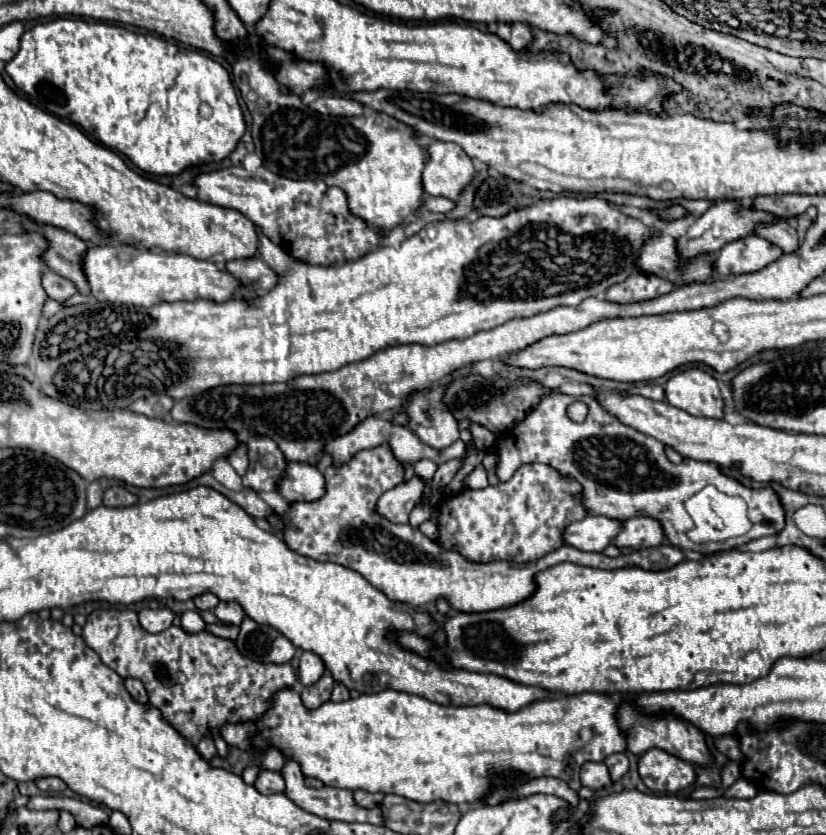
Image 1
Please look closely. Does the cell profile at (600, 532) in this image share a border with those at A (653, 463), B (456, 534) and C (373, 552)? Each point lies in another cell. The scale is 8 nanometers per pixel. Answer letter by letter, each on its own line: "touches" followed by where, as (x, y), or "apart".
A: touches (606, 516)
B: touches (570, 524)
C: touches (582, 550)

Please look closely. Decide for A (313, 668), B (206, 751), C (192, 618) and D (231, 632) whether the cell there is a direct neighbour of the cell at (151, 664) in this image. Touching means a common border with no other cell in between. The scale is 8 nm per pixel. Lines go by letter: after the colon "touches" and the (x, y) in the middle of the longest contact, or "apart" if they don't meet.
A: touches (296, 673)
B: touches (201, 739)
C: touches (189, 631)
D: touches (218, 636)

